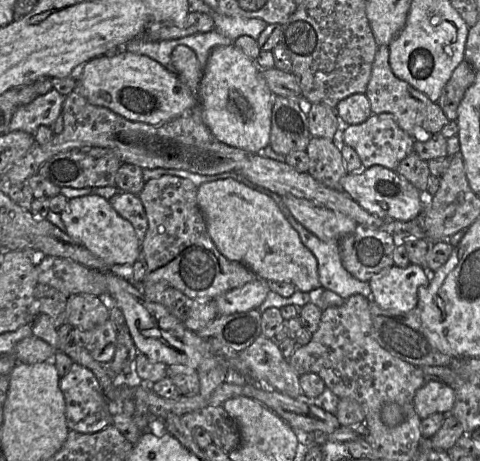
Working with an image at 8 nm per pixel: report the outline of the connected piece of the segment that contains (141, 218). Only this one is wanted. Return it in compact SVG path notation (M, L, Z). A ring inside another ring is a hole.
M121 191L110 198L109 202L121 217L132 224L141 246L148 228L148 219L138 195Z

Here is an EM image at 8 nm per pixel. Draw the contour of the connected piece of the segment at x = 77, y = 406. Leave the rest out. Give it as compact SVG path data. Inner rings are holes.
M73 363L69 372L60 378L59 386L65 401L66 424L70 430L80 433L95 433L111 425L114 405L107 399L91 370Z

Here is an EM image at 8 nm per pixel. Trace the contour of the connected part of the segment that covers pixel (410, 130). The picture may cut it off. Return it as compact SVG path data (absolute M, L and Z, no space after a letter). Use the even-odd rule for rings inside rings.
M378 46L365 92L370 102L372 114L389 113L393 115L399 127L413 140L425 142L434 134L441 133L442 128L449 123L449 120L437 103L432 102L424 93L393 73L389 54L388 46Z

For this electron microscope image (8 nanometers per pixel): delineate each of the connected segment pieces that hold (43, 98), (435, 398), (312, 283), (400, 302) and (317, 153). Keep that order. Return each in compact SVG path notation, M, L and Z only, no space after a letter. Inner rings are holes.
M55 89L39 95L14 113L8 131L23 131L34 135L39 126L52 126L62 113L65 98Z
M438 381L426 382L416 391L413 399L415 410L420 419L427 418L435 413L450 413L454 401L454 389Z
M224 179L224 180L216 180L213 182L208 182L208 183L205 183L199 186L198 192L197 192L197 202L203 214L209 236L211 237L213 243L215 244L219 252L222 255L224 255L228 260L236 261L236 262L239 262L245 265L252 272L254 272L257 275L257 277L260 277L261 279L265 281L288 282L288 283L293 284L296 290L299 290L302 292L310 293L311 291L321 287L320 282L319 282L319 277L318 277L318 265L317 265L317 260L315 256L302 243L299 237L299 234L291 226L289 221L285 218L285 216L281 212L277 203L271 197L261 192L258 192L236 180Z
M410 264L401 268L393 265L375 274L368 282L371 288L372 300L384 310L406 313L417 306L418 289L429 283L425 270L417 265Z
M312 137L306 148L308 173L323 185L340 189L340 180L347 174L340 149L333 140Z

